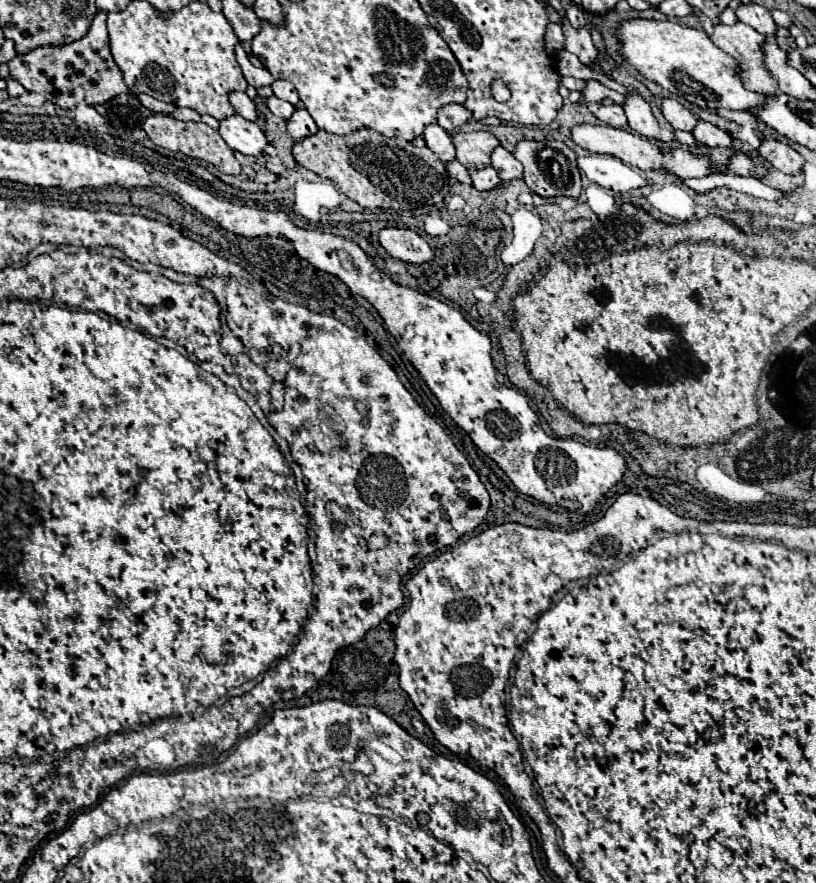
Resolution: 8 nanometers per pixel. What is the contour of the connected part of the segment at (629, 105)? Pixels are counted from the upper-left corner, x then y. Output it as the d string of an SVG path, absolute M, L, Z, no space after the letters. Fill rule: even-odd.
M634 89L628 91L626 103L622 105L622 109L628 117L628 125L632 127L632 131L636 131L644 137L660 139L660 125L652 113L652 107L638 91L634 91Z

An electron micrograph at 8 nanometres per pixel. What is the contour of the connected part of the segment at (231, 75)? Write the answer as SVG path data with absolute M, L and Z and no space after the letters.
M130 1L124 11L108 13L108 33L110 33L110 51L124 75L124 83L132 95L146 93L164 103L172 103L178 107L190 107L200 115L208 113L216 119L224 119L234 115L234 109L228 101L228 93L238 89L244 91L248 87L242 69L236 61L234 45L238 37L234 35L230 23L222 13L214 13L208 3L192 1L188 7L182 7L178 13L168 17L158 17L150 3L146 1Z

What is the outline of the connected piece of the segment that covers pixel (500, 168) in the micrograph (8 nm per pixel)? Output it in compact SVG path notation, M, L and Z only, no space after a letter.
M498 145L492 151L490 159L492 159L492 167L496 169L496 173L498 173L498 177L502 181L510 181L510 179L520 179L522 177L522 165L502 145Z

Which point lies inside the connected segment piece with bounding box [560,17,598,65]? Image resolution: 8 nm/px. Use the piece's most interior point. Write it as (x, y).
(577, 41)

